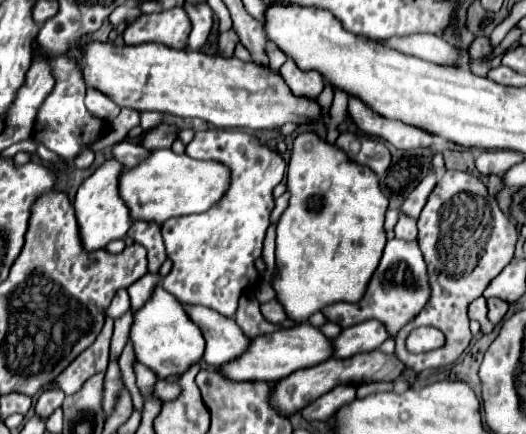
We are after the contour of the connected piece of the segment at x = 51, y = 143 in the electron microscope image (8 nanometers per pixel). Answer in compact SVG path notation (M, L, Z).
M51 56L51 74L55 76L55 86L53 92L43 100L41 108L37 110L35 124L33 124L33 134L31 138L41 142L45 148L53 150L65 160L73 160L81 150L87 148L87 144L95 142L101 138L101 122L95 120L85 104L85 82L83 74L79 72L77 62L71 56Z

